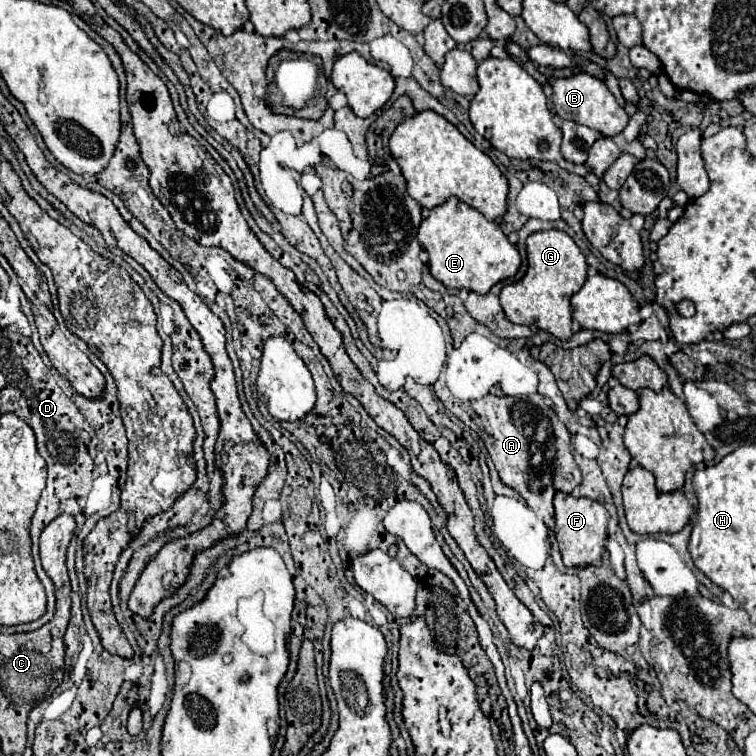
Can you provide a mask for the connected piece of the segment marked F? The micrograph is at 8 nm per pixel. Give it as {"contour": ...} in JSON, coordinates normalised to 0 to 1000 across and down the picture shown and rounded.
{"contour":[[[734,651],[734,706],[737,717],[745,733],[745,746],[750,751],[755,749],[792,749],[798,735],[798,720],[803,714],[803,690],[806,680],[803,675],[782,659],[758,659],[747,651]]]}

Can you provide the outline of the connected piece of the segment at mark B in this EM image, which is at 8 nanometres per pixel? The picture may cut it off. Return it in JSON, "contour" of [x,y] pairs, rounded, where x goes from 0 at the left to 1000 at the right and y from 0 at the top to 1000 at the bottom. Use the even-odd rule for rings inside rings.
{"contour":[[[774,95],[758,98],[755,103],[739,103],[731,108],[731,146],[745,159],[758,159],[758,161],[774,164],[800,180],[821,177],[832,161],[832,151],[806,122],[806,116],[800,114],[800,106],[774,98]]]}

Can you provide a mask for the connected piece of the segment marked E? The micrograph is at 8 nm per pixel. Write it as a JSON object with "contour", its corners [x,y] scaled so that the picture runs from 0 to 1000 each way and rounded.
{"contour":[[[594,262],[589,270],[567,278],[567,286],[554,296],[552,317],[567,336],[570,365],[586,373],[591,381],[615,381],[642,389],[660,370],[681,365],[689,352],[684,328],[671,317],[660,296],[647,294],[634,278],[604,262]]]}

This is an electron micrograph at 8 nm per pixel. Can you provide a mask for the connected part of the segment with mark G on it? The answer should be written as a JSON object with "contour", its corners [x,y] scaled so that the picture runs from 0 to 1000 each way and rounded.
{"contour":[[[705,307],[697,315],[697,349],[694,365],[679,376],[665,378],[660,389],[671,421],[681,429],[718,434],[739,450],[753,450],[758,444],[753,394],[771,378],[776,368],[776,347],[771,333],[747,307]]]}

